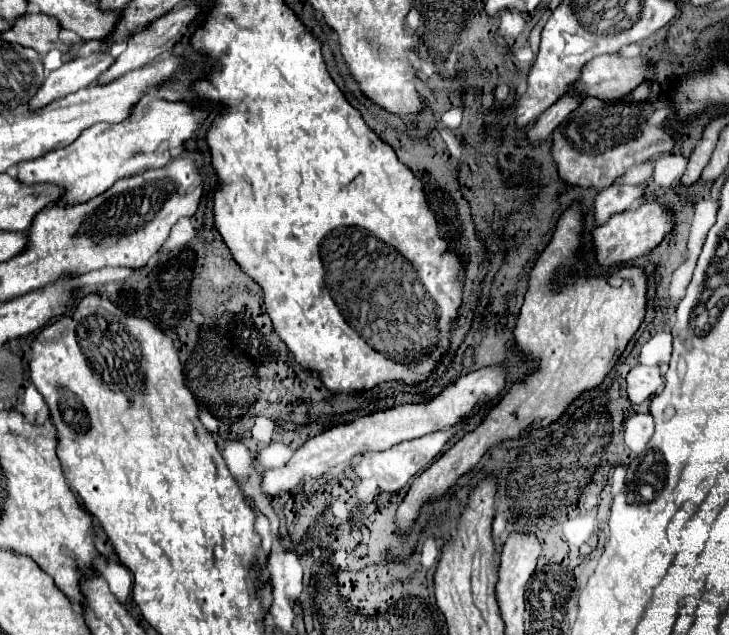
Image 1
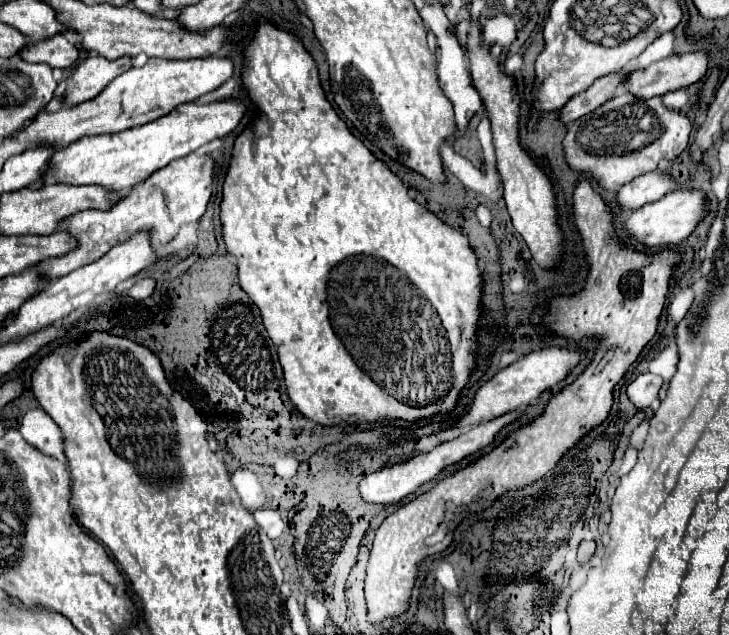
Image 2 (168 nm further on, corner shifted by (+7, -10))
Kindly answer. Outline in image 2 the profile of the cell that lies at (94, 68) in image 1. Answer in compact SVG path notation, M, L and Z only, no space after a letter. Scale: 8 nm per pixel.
M89 56L77 66L75 74L67 80L63 104L81 104L83 100L99 96L99 92L103 92L103 88L127 68L131 68L131 58L127 56L113 62L101 56Z

